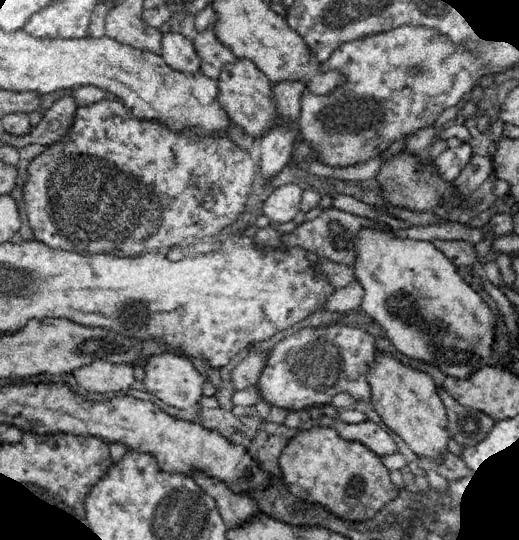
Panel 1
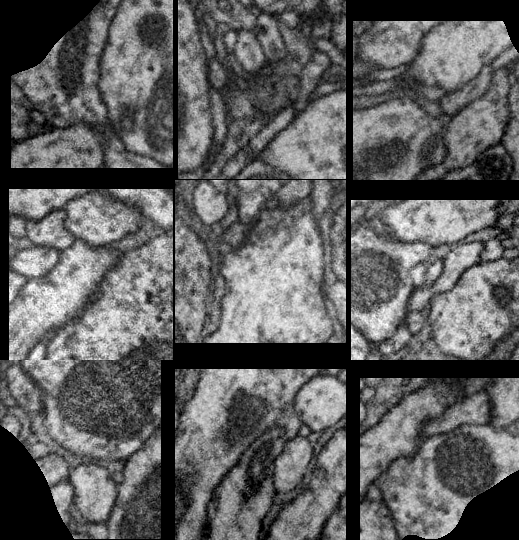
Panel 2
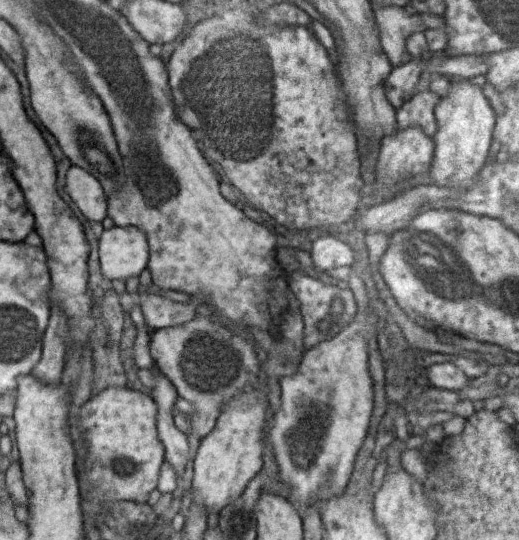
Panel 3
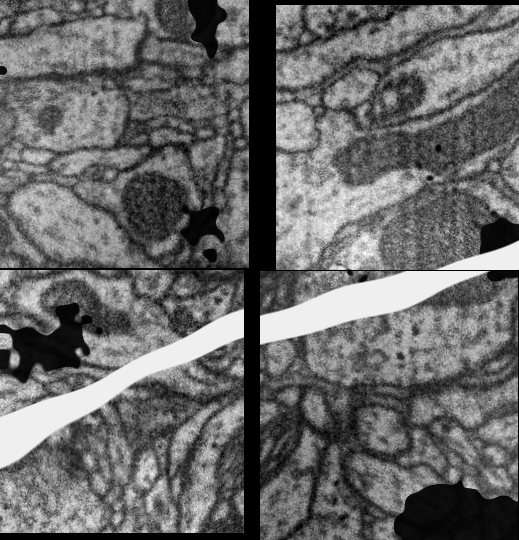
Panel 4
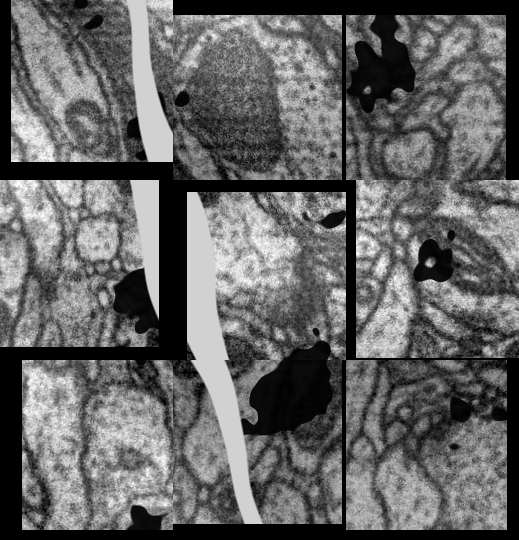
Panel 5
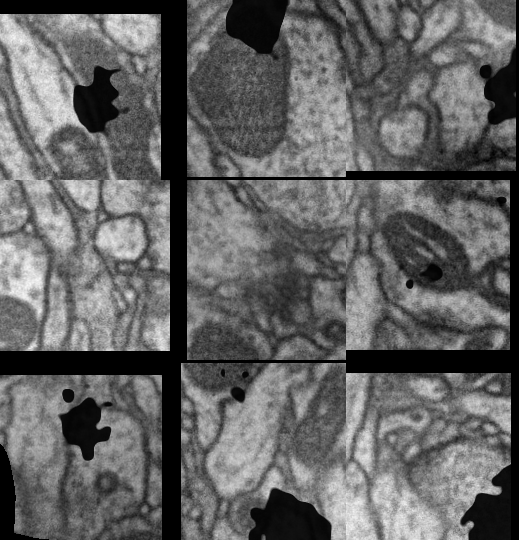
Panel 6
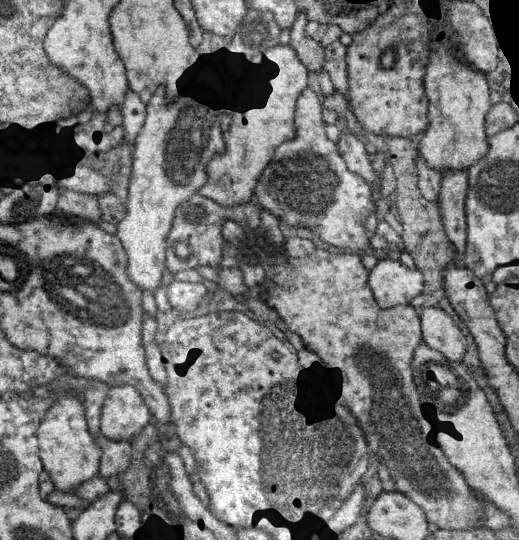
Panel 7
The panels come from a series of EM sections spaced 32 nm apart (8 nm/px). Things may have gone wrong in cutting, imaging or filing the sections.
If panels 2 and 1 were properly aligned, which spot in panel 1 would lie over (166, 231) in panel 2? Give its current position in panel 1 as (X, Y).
(260, 158)

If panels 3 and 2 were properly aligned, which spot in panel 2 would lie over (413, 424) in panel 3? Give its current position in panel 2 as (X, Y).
(309, 55)

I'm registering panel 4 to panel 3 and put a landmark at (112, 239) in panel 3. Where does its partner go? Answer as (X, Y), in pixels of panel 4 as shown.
(304, 115)

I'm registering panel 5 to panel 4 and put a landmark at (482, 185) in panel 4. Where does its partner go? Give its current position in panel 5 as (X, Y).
(176, 75)

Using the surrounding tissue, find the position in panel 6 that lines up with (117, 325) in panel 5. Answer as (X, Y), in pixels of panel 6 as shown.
(145, 325)

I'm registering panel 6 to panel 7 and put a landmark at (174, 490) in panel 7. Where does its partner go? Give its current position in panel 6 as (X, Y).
(359, 48)

